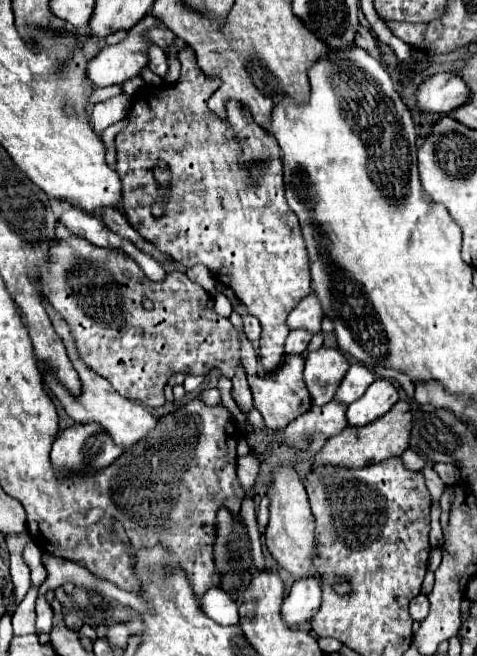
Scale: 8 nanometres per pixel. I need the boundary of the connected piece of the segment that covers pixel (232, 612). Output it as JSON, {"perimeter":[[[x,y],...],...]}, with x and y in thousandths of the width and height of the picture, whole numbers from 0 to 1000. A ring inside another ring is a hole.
{"perimeter":[[[442,896],[421,909],[421,924],[430,930],[430,936],[438,942],[447,942],[459,951],[497,951],[501,936],[497,936],[497,921],[493,915],[480,912],[480,905],[472,905],[459,896]]]}

